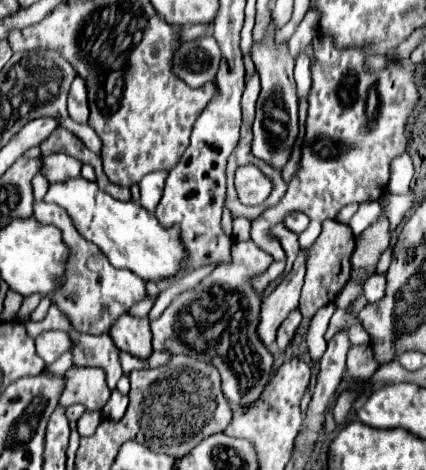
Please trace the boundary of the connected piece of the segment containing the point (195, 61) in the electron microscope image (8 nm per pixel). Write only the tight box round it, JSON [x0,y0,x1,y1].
[172,36,220,88]

